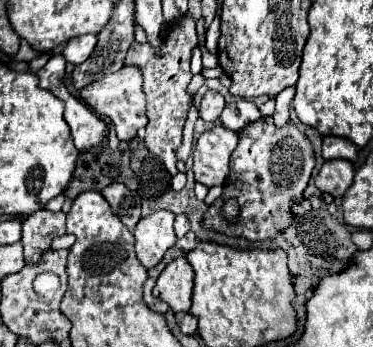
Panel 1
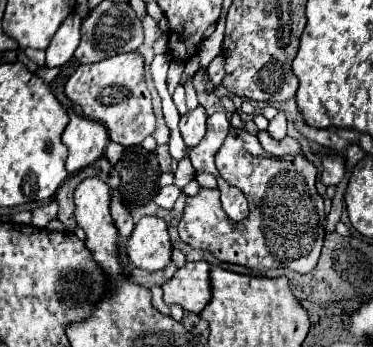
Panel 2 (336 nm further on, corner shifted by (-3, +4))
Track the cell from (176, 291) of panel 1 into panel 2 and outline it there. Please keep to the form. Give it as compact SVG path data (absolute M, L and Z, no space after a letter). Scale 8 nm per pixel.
M206 261L186 263L182 269L174 273L174 277L162 285L164 289L164 303L166 305L180 305L186 311L200 313L210 297L210 265Z

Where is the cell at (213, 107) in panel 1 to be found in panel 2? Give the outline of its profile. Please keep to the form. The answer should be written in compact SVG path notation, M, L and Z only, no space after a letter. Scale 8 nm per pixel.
M196 107L194 111L182 115L180 119L180 133L186 143L186 147L196 147L206 131L206 111L202 107Z

